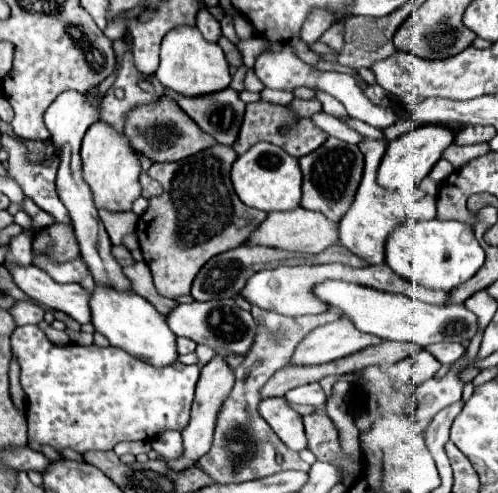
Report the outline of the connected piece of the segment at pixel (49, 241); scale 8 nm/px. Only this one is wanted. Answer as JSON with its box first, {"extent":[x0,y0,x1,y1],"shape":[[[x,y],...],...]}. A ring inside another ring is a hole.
{"extent":[33,222,79,262],"shape":[[[55,222],[47,228],[39,228],[33,238],[33,252],[49,252],[59,262],[79,258],[79,244],[73,226],[65,228],[65,224]]]}

